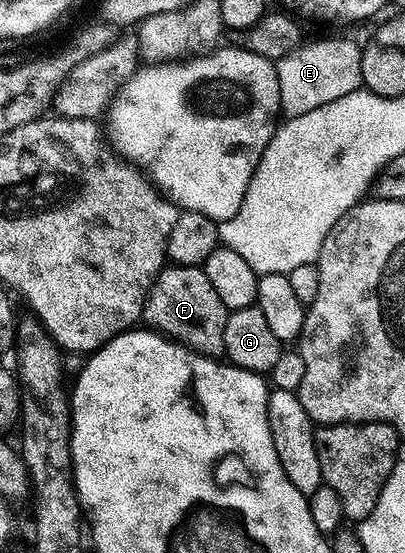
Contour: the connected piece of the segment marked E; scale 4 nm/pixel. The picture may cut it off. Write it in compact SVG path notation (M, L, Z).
M313 40L310 44L299 43L284 57L278 59L275 67L279 78L281 112L286 117L308 114L318 106L327 106L327 102L335 102L335 98L343 98L343 94L351 94L355 89L362 87L361 49L362 45L353 40Z

